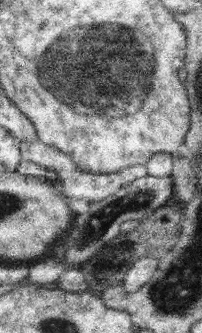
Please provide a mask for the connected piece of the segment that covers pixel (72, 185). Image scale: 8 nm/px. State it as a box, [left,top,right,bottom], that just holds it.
[20,139,146,202]

